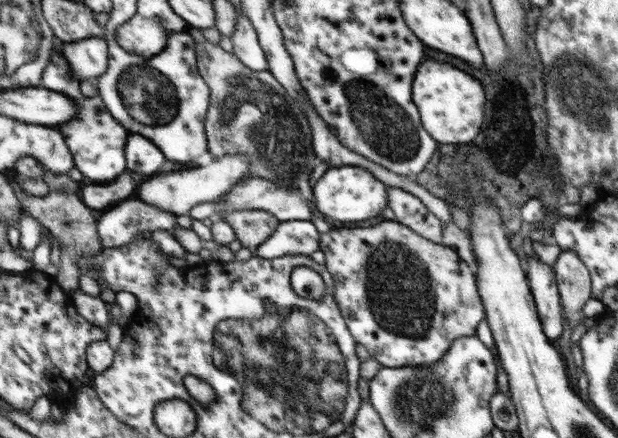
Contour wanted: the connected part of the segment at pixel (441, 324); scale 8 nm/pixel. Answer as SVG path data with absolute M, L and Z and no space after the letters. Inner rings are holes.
M383 219L381 223L377 221L377 225L371 223L371 225L361 225L361 227L353 227L353 229L347 227L347 225L340 228L331 227L329 232L320 234L320 249L325 254L325 267L334 281L335 301L341 310L350 334L358 345L363 345L363 347L367 348L370 357L376 359L382 367L402 368L405 366L434 364L443 357L453 340L459 339L461 336L476 335L479 322L486 319L482 298L477 289L478 281L476 280L474 269L469 267L468 263L465 263L454 249L444 244L429 241L415 233L410 227L395 220Z

